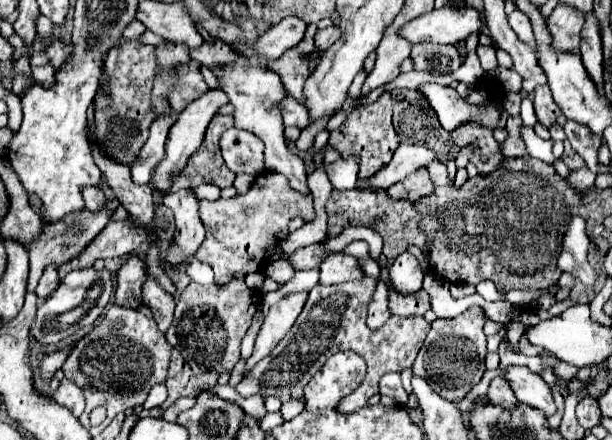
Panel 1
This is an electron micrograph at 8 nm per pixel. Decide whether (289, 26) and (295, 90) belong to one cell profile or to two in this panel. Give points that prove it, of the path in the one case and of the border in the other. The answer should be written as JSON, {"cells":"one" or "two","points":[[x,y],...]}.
{"cells":"two","points":[[266,67],[266,64],[267,62],[269,62],[269,60],[279,59],[288,50],[299,46],[299,44],[304,40],[304,36],[309,24]]}

